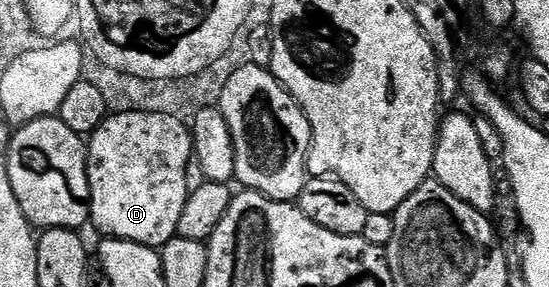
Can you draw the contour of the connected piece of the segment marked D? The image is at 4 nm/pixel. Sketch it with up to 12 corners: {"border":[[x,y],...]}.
{"border":[[111,114],[89,136],[90,223],[162,248],[188,194],[192,131]]}

